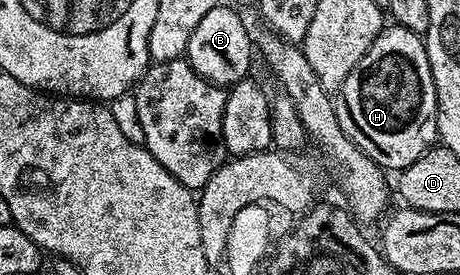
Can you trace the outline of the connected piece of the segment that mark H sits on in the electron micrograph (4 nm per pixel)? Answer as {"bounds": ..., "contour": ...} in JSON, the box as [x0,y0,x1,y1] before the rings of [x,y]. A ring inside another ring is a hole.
{"bounds":[336,25,439,173],"contour":[[[397,25],[383,26],[381,33],[376,37],[376,41],[372,41],[372,45],[368,49],[368,53],[364,53],[364,57],[360,57],[360,61],[356,65],[356,69],[352,69],[352,73],[348,73],[348,77],[344,81],[344,85],[336,92],[336,106],[338,109],[338,120],[340,121],[340,129],[344,129],[344,133],[350,140],[360,148],[372,161],[376,161],[378,166],[390,173],[401,173],[408,165],[412,165],[431,147],[439,142],[438,138],[438,94],[436,93],[436,85],[432,77],[432,65],[428,61],[428,53],[426,52],[426,44],[423,36],[412,33],[408,29]]]}

